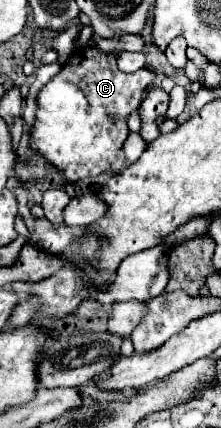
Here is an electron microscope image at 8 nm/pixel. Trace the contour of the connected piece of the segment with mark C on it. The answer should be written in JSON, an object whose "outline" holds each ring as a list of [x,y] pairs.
{"outline":[[[78,47],[74,55],[62,65],[62,71],[46,83],[36,97],[36,119],[30,133],[30,149],[40,153],[50,165],[54,165],[64,183],[76,183],[84,177],[100,175],[100,173],[118,173],[124,167],[124,151],[122,145],[128,137],[126,117],[140,107],[144,91],[154,83],[154,73],[148,69],[140,69],[136,73],[122,73],[116,67],[116,55],[104,55],[94,47]]]}

